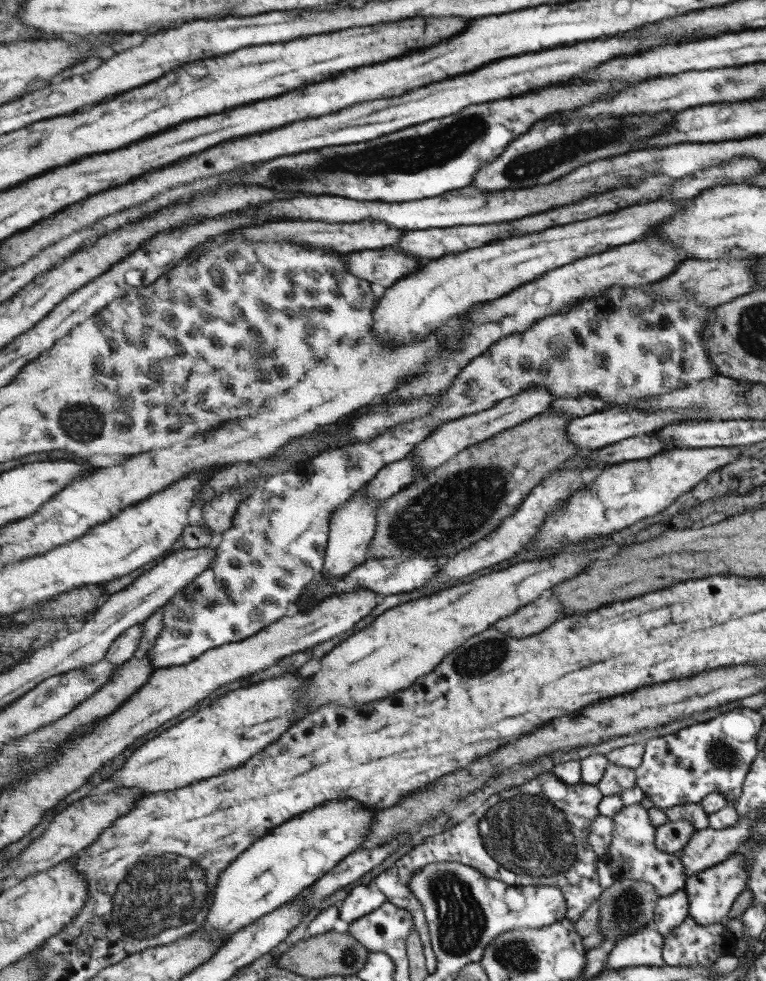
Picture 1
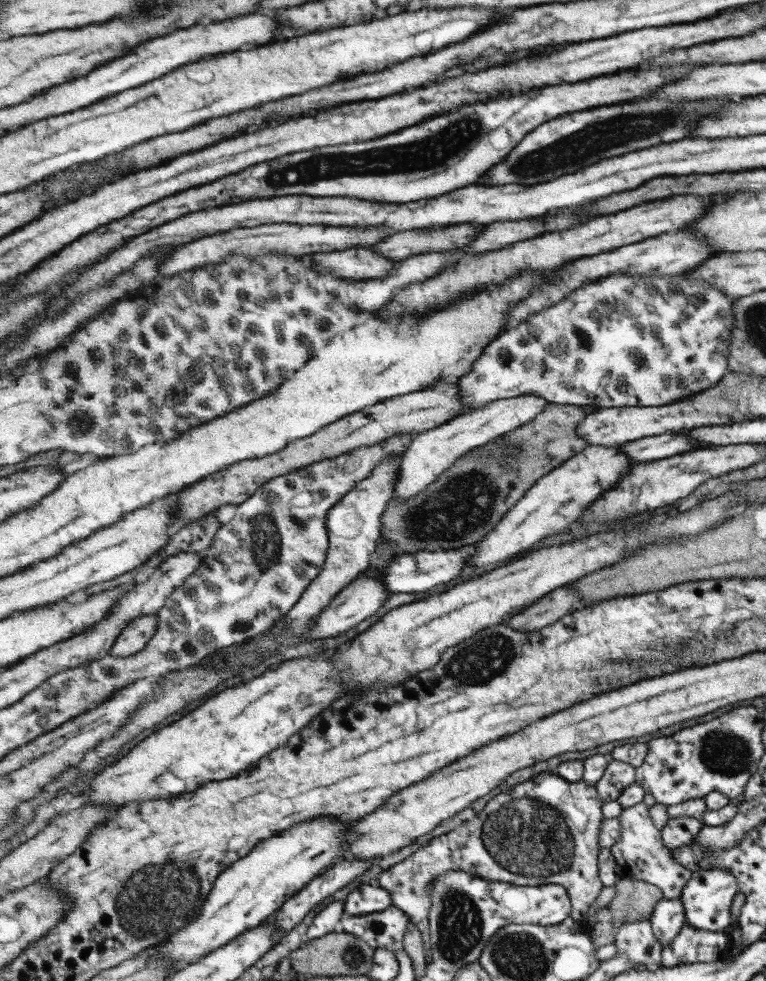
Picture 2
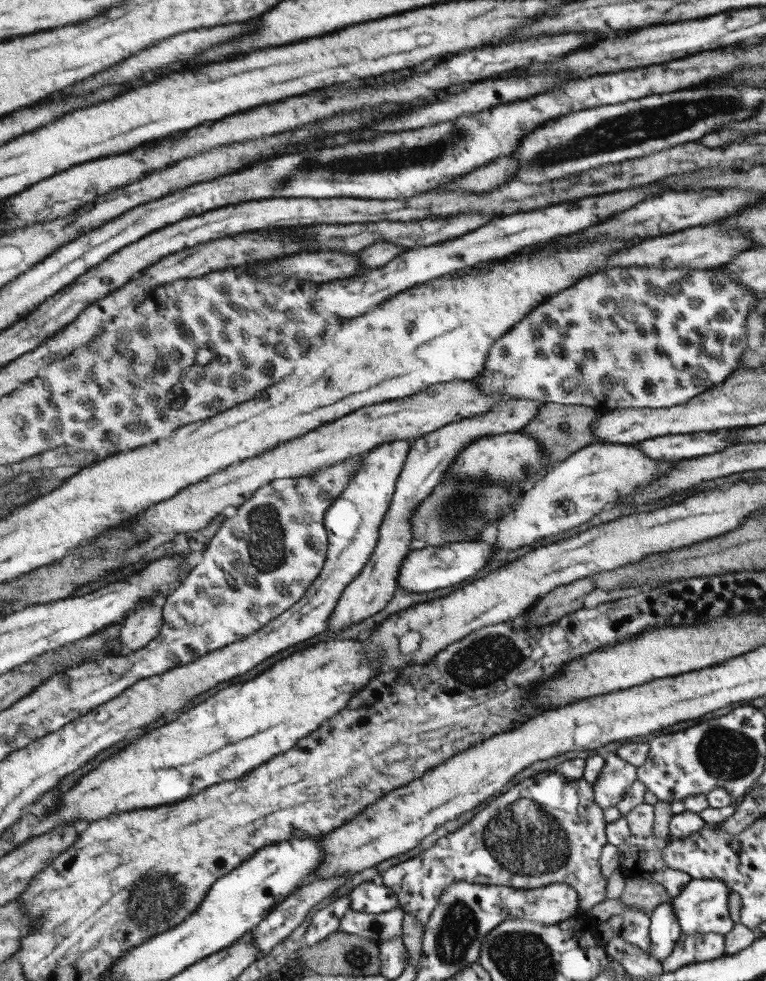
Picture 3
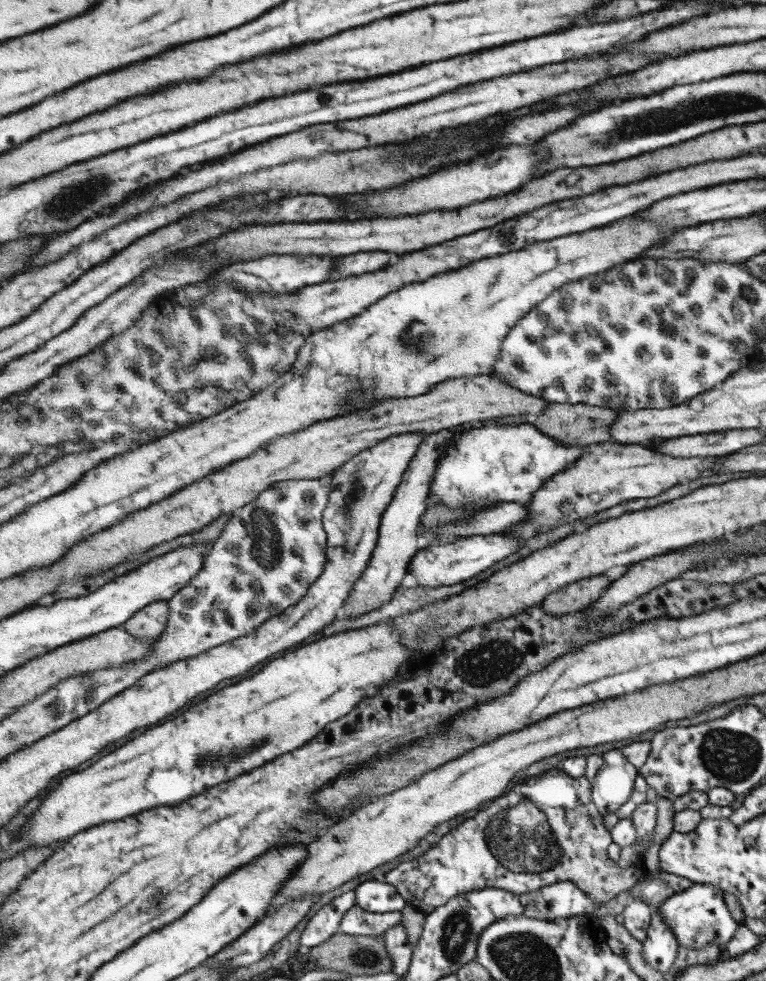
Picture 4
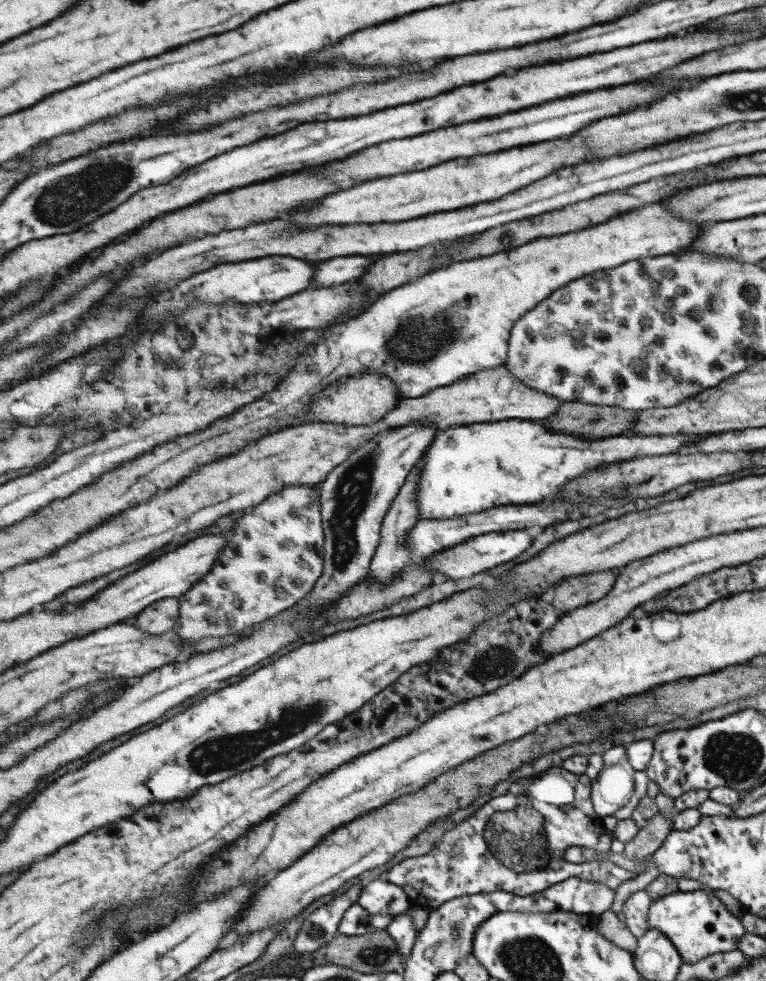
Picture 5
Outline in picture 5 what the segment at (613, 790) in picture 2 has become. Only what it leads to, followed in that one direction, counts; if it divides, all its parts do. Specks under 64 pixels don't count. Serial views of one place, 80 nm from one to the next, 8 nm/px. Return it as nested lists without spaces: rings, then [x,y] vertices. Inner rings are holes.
[[[621,745],[605,750],[601,756],[601,770],[591,780],[590,801],[596,816],[603,818],[627,804],[633,792],[634,770]]]

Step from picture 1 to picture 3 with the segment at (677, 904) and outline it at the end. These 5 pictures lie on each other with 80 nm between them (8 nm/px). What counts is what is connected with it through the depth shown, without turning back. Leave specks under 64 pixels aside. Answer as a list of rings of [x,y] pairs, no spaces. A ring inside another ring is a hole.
[[[670,900],[658,904],[649,915],[649,955],[659,961],[659,964],[663,964],[662,960],[670,955],[675,941],[682,935],[679,921],[670,905]]]

